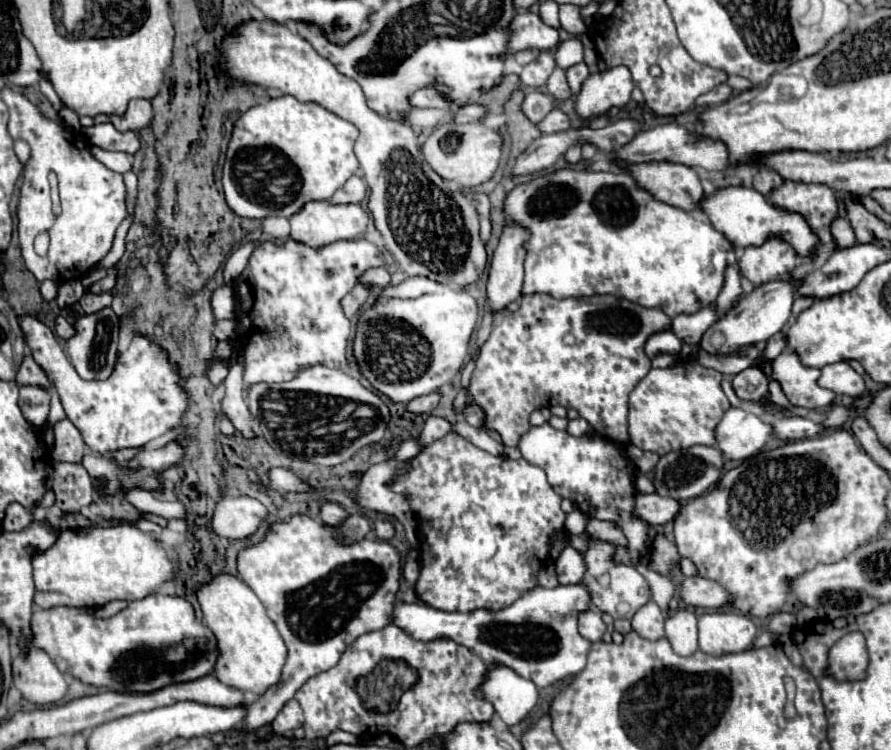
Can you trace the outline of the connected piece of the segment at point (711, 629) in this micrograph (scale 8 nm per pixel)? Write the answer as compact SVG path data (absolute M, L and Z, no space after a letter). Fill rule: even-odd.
M717 611L703 613L697 621L699 649L709 655L741 653L753 645L757 635L755 623L741 613Z

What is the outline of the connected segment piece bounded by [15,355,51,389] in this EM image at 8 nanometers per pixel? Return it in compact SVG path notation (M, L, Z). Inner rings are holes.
M27 355L17 371L17 385L35 385L35 387L51 387L47 375L43 373L43 369L33 361L31 355Z

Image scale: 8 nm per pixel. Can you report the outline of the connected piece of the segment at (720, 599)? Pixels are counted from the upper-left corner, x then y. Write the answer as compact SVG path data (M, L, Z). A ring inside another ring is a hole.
M687 577L681 587L681 599L687 605L705 607L705 609L719 609L731 605L731 593L715 581L705 577Z

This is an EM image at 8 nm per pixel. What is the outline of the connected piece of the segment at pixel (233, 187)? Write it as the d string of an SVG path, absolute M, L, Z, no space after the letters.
M291 95L269 99L245 111L231 131L223 165L223 191L229 209L245 219L291 217L309 201L327 201L355 171L359 161L353 153L357 129L317 103L301 103Z

